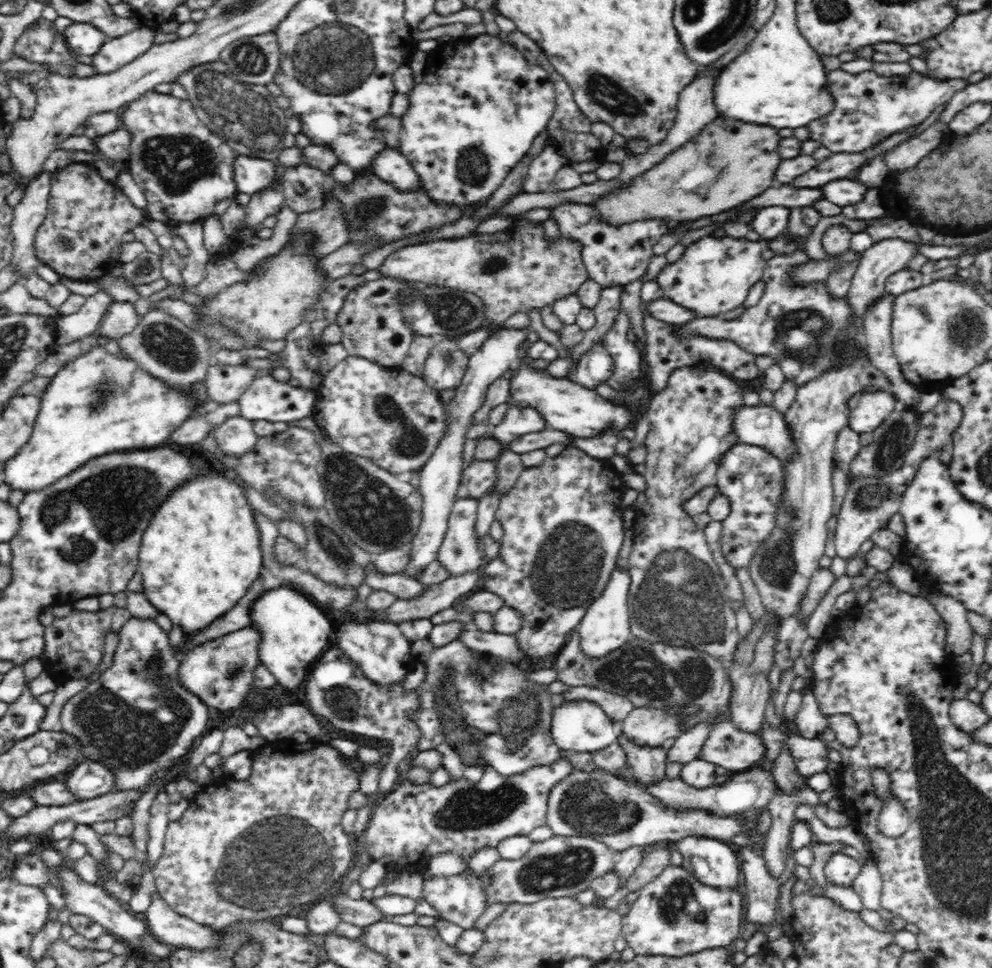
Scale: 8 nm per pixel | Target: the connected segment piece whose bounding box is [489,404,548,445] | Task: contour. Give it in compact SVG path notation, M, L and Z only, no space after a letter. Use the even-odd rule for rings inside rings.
M515 404L508 408L500 424L491 427L489 435L507 445L524 434L540 432L546 428L547 422L538 410L532 406Z

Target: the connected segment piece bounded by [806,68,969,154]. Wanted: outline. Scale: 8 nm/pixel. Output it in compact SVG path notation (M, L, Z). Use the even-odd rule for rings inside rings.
M844 70L828 72L828 84L826 89L834 97L834 110L830 114L824 114L822 118L816 118L816 122L810 122L806 128L811 133L810 139L820 142L822 146L831 150L834 154L847 152L866 152L872 146L880 145L890 136L922 124L936 106L946 104L951 96L962 90L966 80L946 80L938 82L934 77L916 78L916 90L912 88L912 76L902 78L885 78L878 76L876 72L862 72L861 74L848 74Z

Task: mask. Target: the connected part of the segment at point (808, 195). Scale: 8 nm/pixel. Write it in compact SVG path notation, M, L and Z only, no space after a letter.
M781 183L780 186L768 188L764 194L756 196L744 208L754 208L762 206L784 205L786 208L812 207L816 200L822 200L822 191L820 188L796 188L789 184Z

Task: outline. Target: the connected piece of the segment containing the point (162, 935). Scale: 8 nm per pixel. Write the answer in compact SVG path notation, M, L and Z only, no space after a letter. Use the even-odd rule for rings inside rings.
M157 892L151 896L151 903L144 914L149 932L161 943L190 950L220 946L217 931L178 914Z

